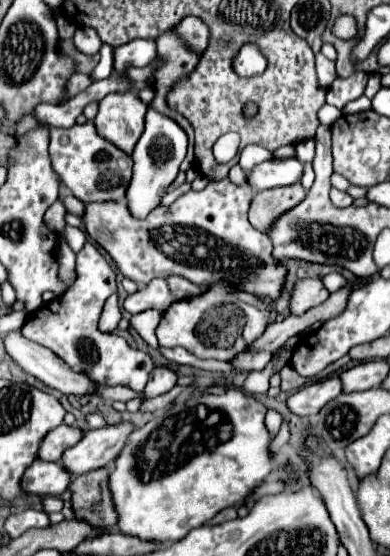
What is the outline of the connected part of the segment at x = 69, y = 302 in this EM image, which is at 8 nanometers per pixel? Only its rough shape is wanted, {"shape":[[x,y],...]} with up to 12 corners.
{"shape":[[93,243],[77,253],[73,287],[19,331],[99,385],[143,391],[145,351],[97,329],[115,291]]}

